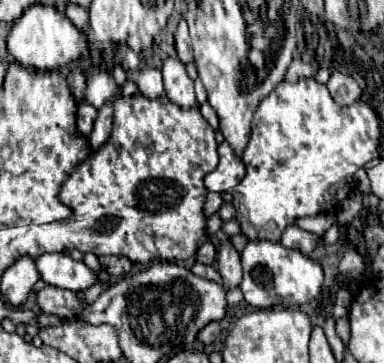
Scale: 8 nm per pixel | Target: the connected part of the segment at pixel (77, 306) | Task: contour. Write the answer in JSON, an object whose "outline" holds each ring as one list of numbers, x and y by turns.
{"outline":[[47,285,43,291,37,293,37,305,41,311,59,317,73,317,79,315,83,309,83,303,77,299,73,291,65,291,53,285]]}

